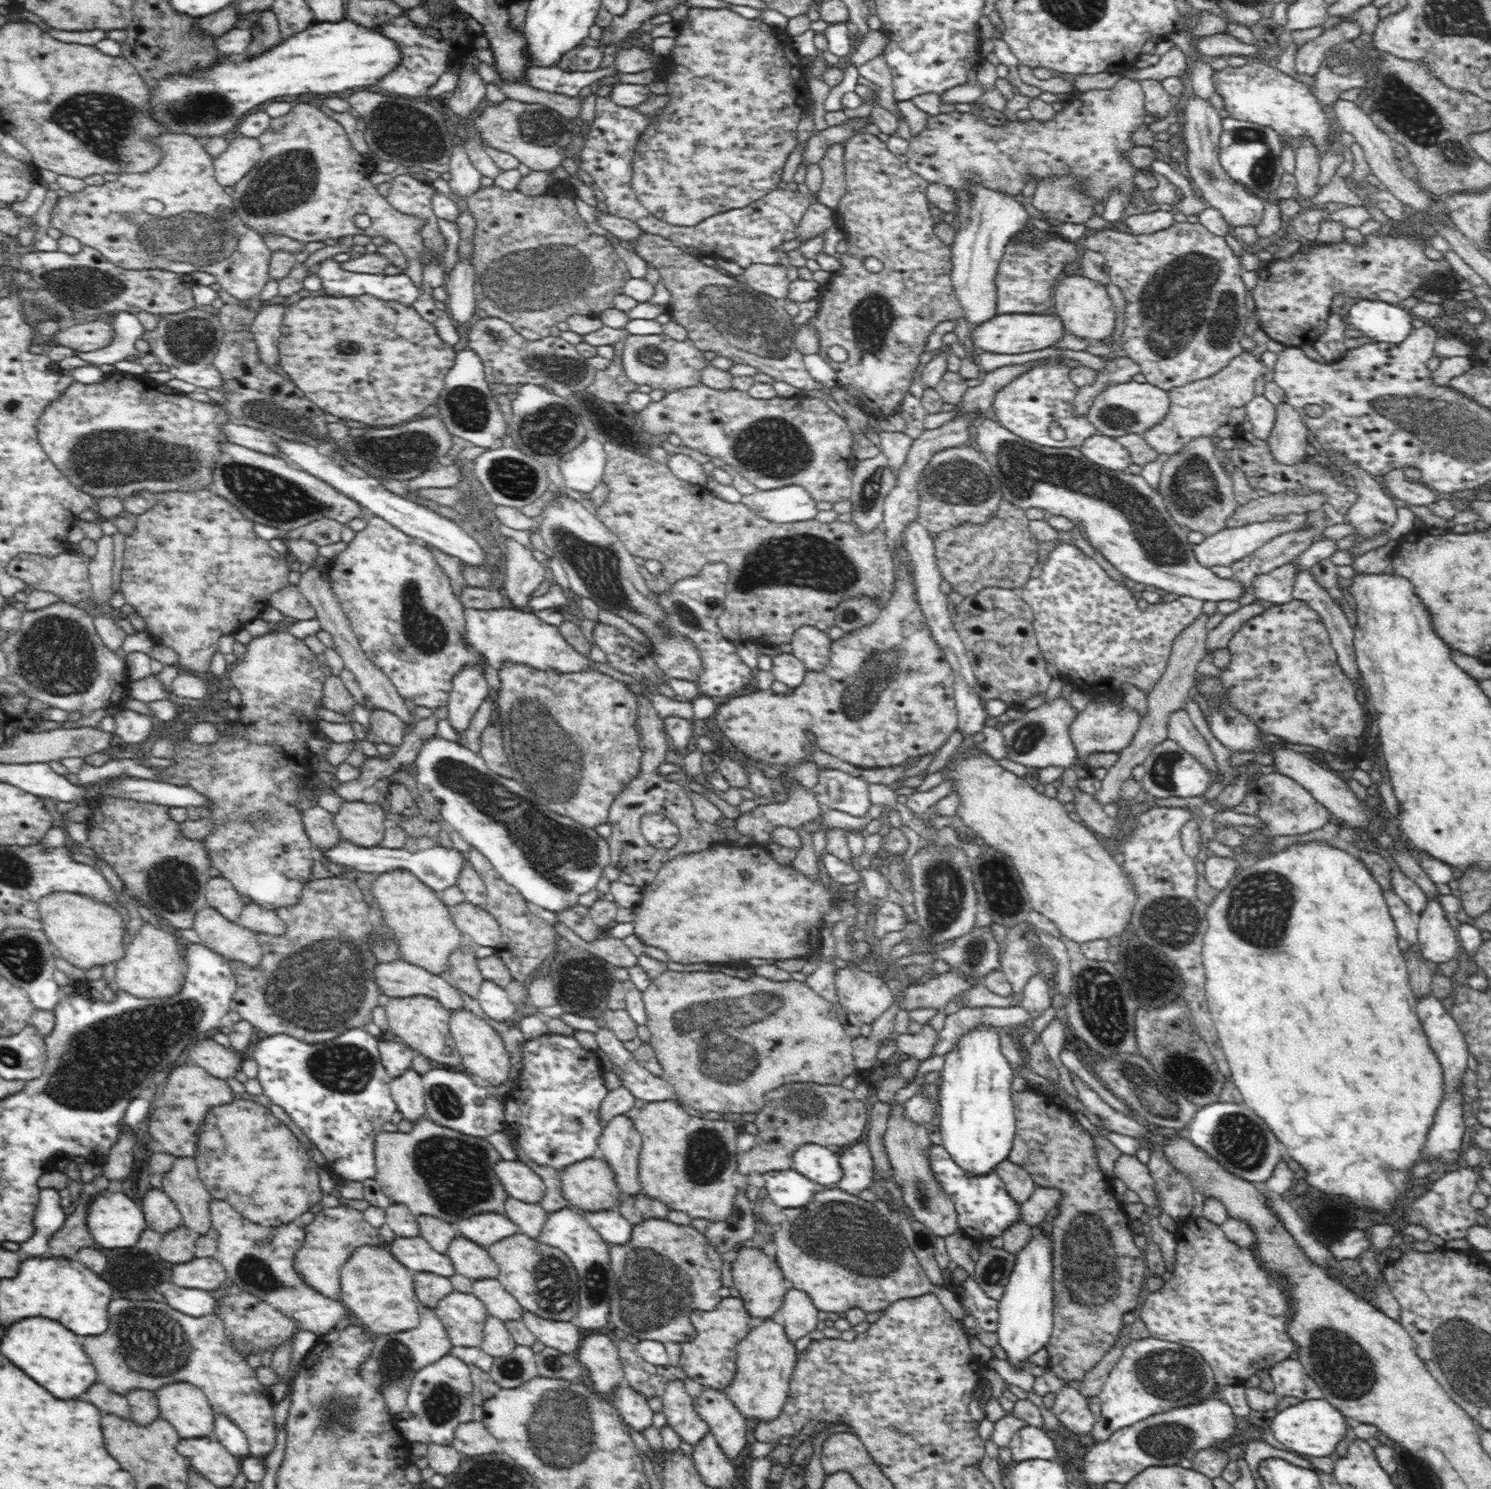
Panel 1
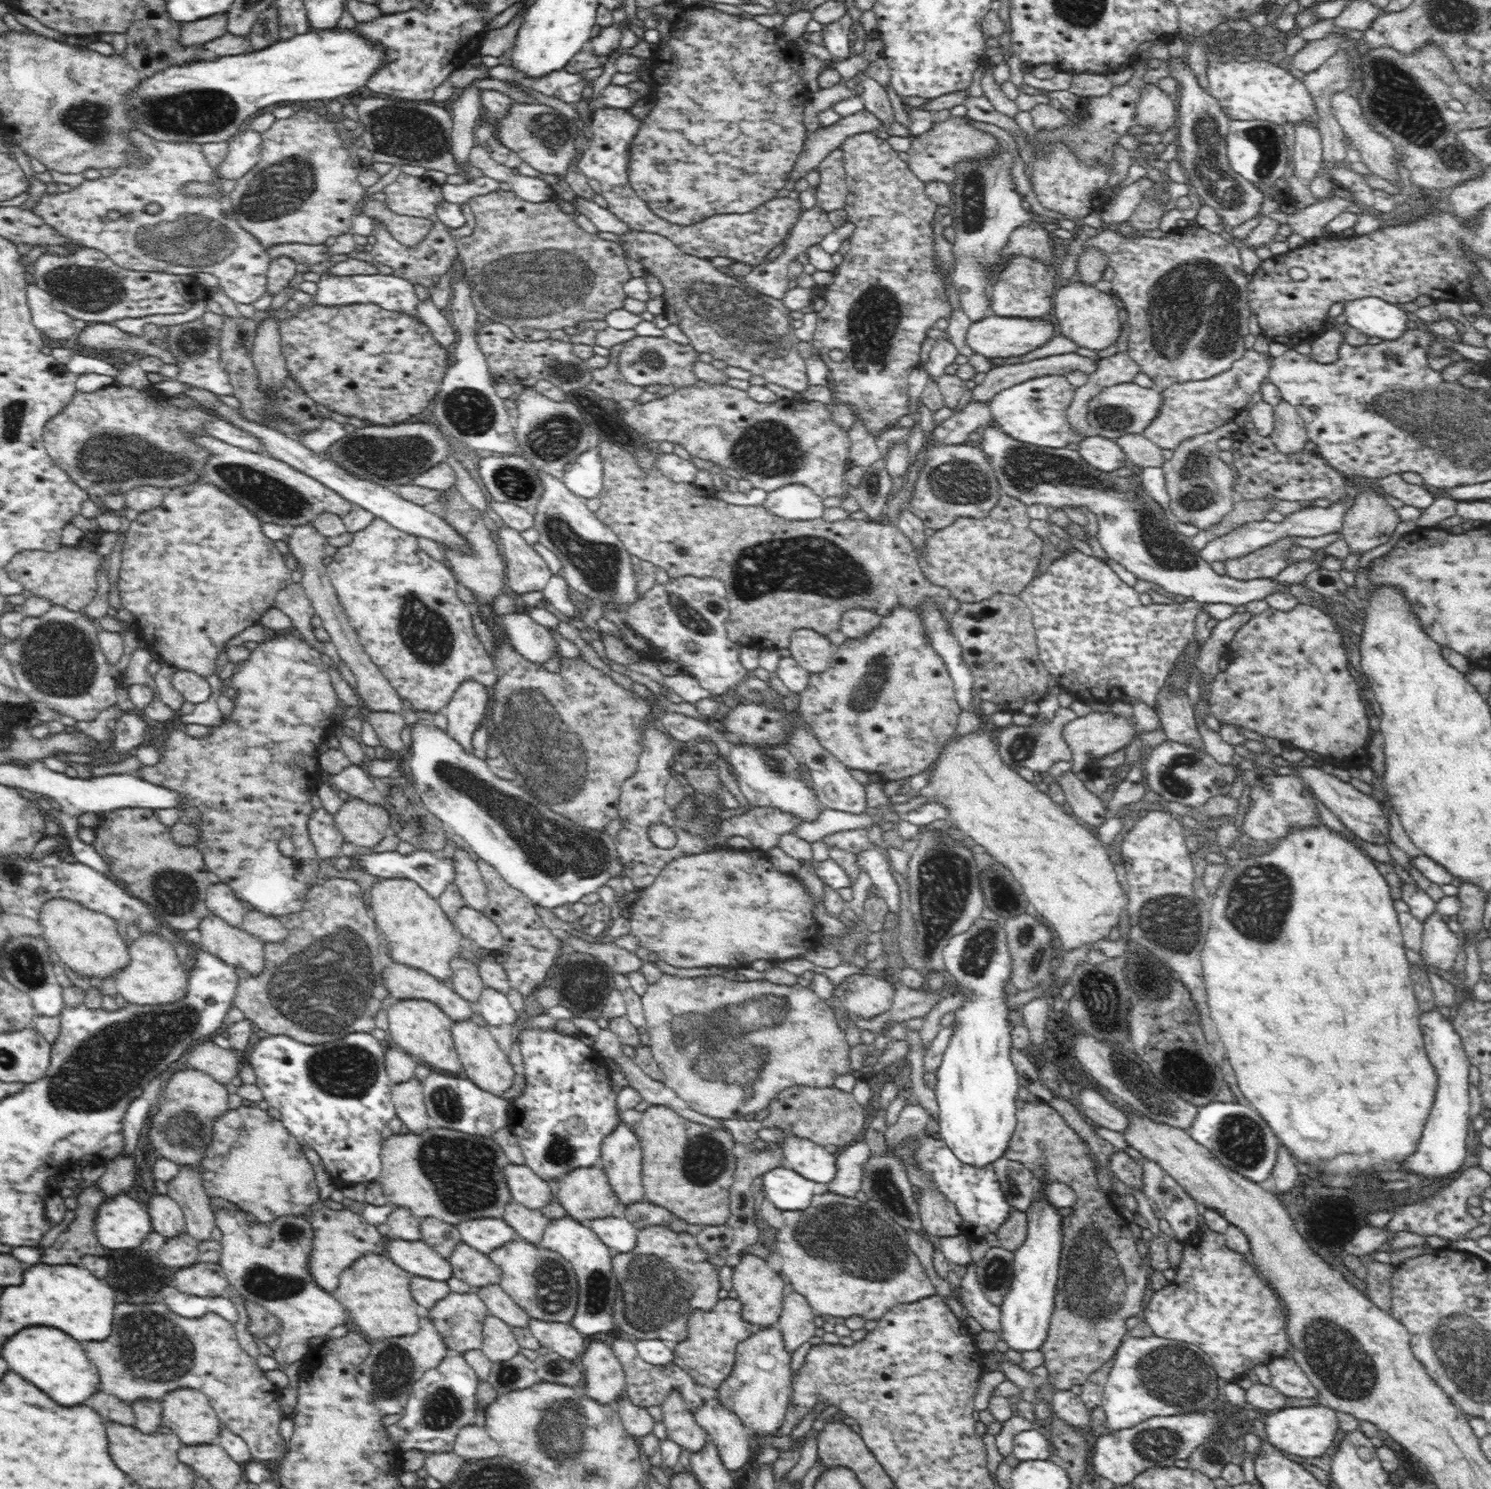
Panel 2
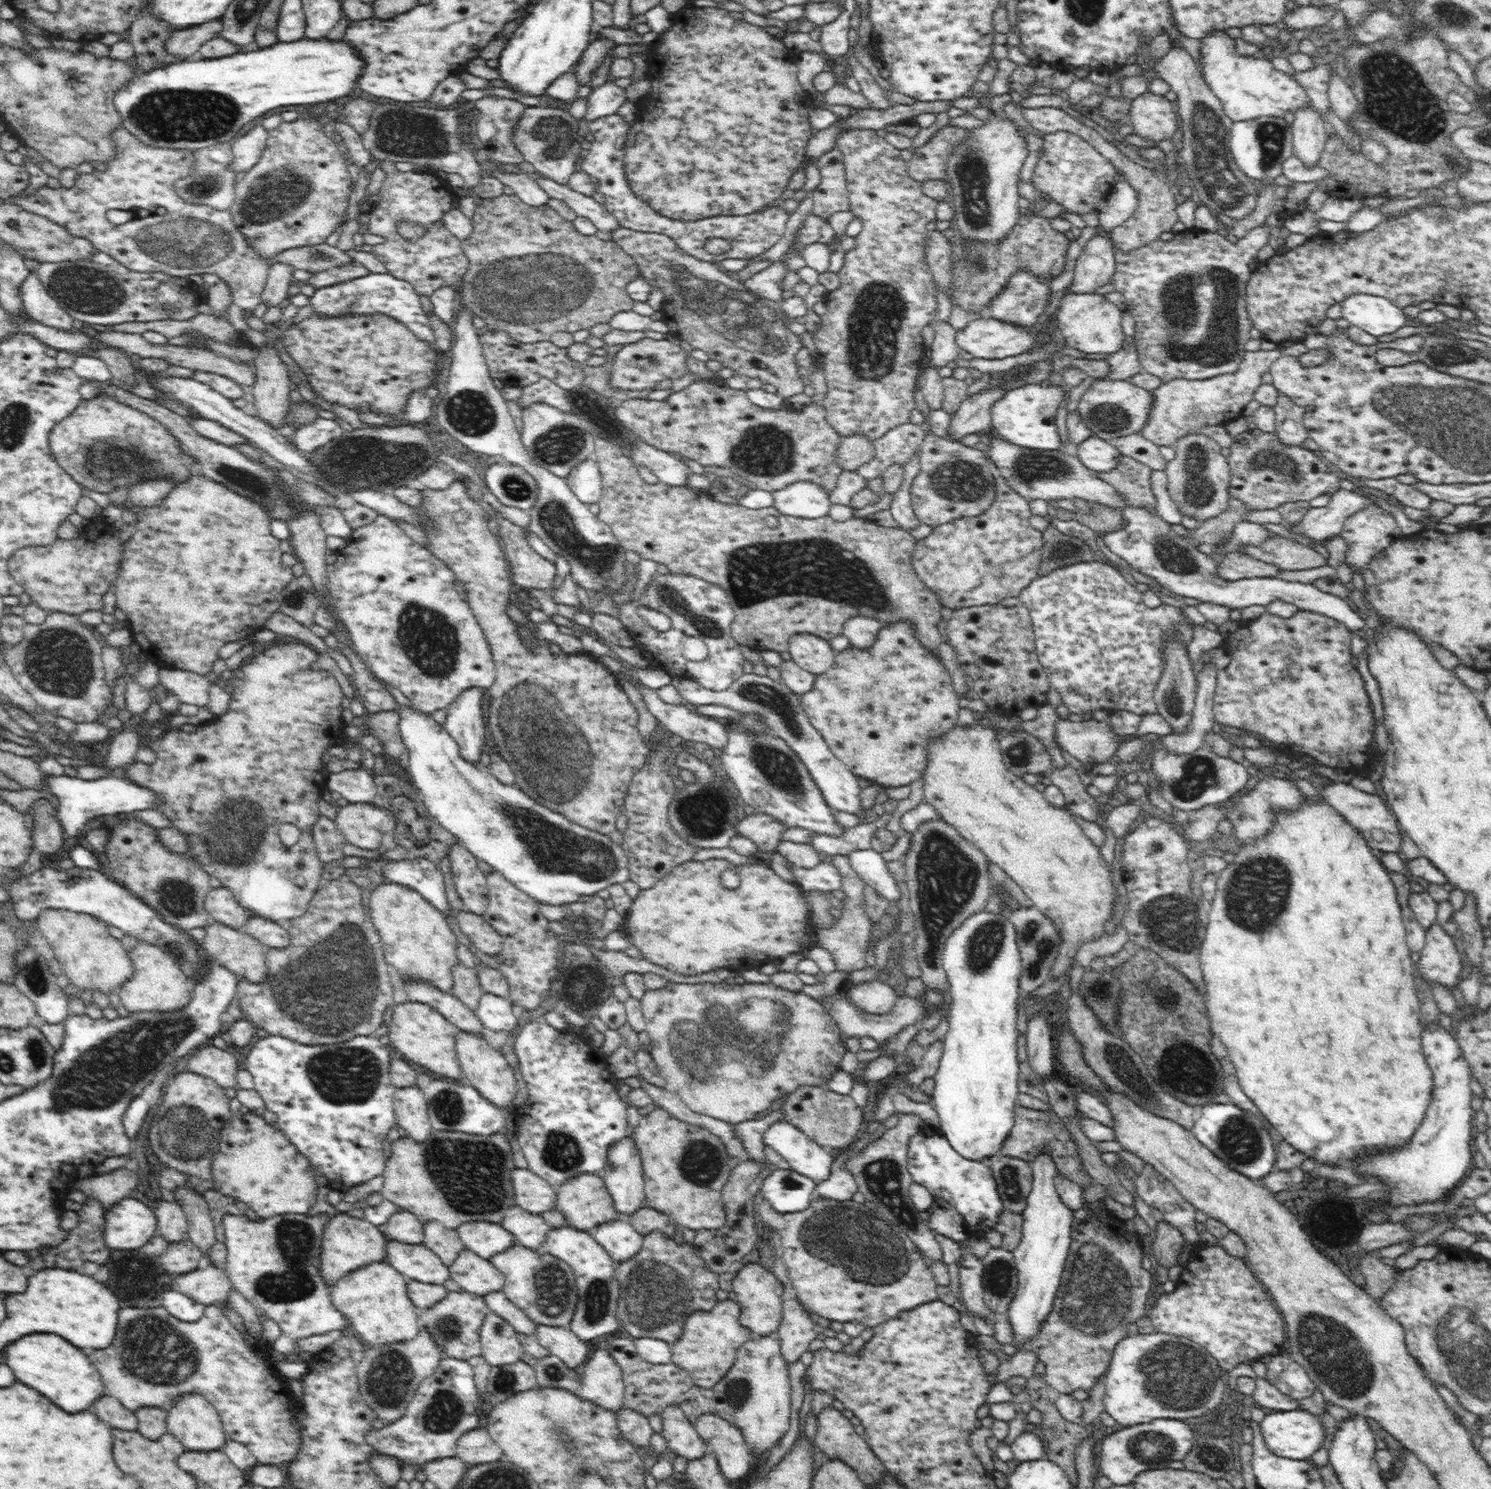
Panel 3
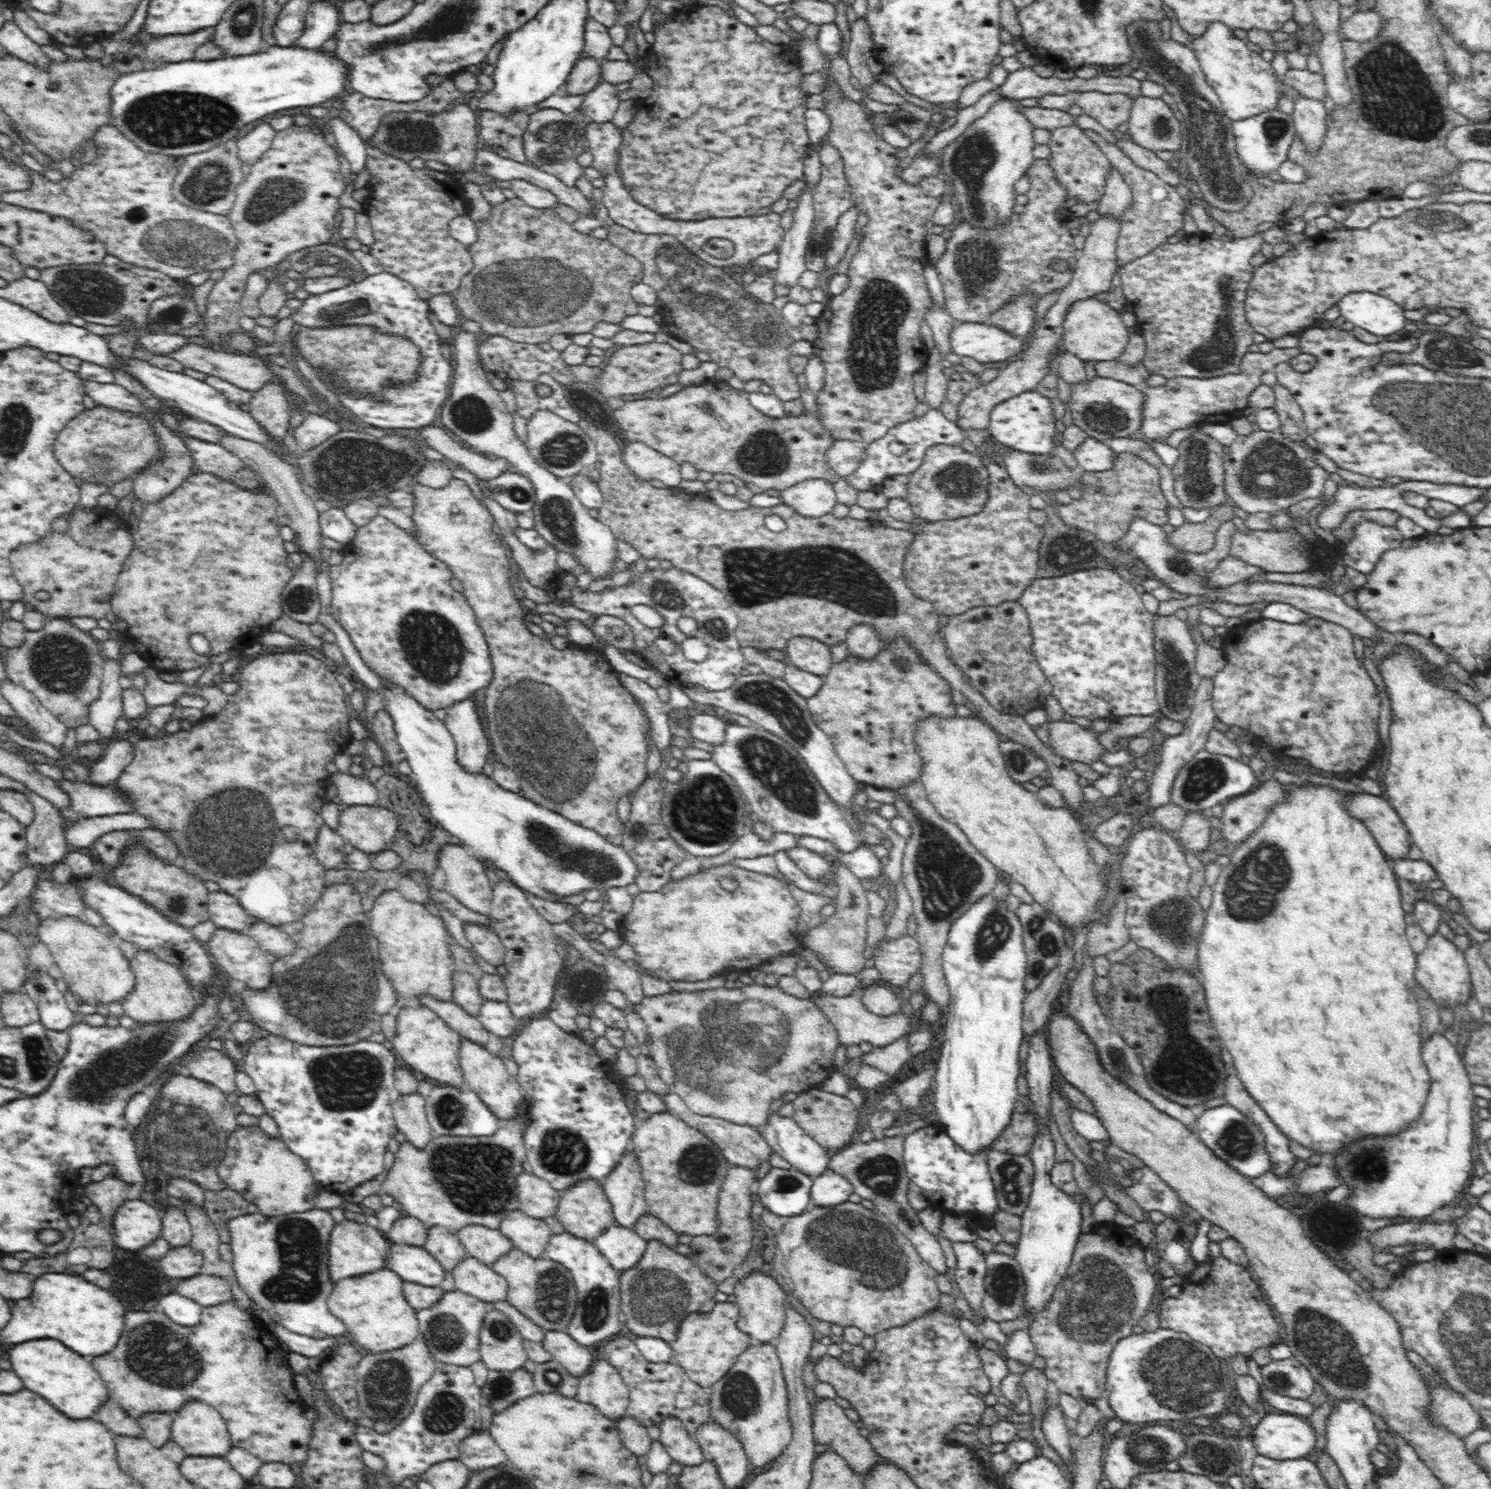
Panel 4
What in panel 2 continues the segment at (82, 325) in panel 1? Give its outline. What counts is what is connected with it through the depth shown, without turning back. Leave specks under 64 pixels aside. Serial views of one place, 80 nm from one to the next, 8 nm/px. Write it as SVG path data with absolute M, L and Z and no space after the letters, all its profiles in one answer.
M89 323L67 341L80 343L82 348L98 348L98 350L121 349L156 356L164 363L175 364L171 352L149 341L146 336L132 336L110 323Z

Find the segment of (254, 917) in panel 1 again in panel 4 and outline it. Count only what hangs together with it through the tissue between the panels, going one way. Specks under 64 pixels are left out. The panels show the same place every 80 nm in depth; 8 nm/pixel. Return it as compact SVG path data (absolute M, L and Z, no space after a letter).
M257 920L249 927L246 927L242 933L251 936L262 950L272 954L275 957L288 957L294 950L295 944L281 927L270 925L264 921Z

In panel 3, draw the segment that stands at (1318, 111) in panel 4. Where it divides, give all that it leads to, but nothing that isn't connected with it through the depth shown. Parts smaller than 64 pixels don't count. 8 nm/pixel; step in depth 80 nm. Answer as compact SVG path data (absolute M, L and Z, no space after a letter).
M1313 106L1298 108L1294 116L1291 124L1293 155L1300 159L1307 169L1312 169L1324 154L1328 126Z

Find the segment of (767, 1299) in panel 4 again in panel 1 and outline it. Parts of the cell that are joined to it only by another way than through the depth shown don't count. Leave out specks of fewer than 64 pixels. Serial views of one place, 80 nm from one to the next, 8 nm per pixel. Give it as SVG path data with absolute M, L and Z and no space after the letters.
M741 1247L736 1254L736 1260L731 1263L733 1286L738 1290L744 1308L752 1318L772 1319L782 1306L784 1295L783 1272L777 1262L772 1262L768 1256L757 1247Z

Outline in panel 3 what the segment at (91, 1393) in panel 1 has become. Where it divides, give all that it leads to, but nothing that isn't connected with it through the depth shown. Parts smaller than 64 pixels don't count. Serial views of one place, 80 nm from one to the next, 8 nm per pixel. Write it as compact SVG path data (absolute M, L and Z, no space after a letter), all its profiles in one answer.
M102 1395L89 1408L100 1420L106 1422L112 1429L136 1431L138 1419L134 1411L129 1411L118 1399L113 1396Z

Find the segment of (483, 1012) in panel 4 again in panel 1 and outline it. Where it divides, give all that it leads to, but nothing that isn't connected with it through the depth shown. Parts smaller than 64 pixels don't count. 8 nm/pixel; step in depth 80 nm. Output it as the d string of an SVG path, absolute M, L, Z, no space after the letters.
M484 980L478 994L478 1004L488 1015L488 1018L498 1022L516 1020L514 1017L515 1005L508 1000L509 994L504 988L497 986L490 980Z

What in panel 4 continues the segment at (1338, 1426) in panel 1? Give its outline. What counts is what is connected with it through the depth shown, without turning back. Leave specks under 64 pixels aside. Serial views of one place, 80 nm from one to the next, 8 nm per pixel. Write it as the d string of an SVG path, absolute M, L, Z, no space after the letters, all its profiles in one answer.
M1267 1413L1249 1438L1262 1458L1280 1461L1309 1458L1316 1444L1316 1432L1306 1417L1288 1413Z

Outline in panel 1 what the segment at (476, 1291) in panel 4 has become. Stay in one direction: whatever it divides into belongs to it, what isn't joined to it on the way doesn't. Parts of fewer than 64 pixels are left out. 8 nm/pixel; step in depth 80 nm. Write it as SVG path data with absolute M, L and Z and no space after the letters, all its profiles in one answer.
M462 1235L450 1241L446 1253L456 1273L473 1278L474 1281L497 1278L499 1275L498 1266L490 1253Z

